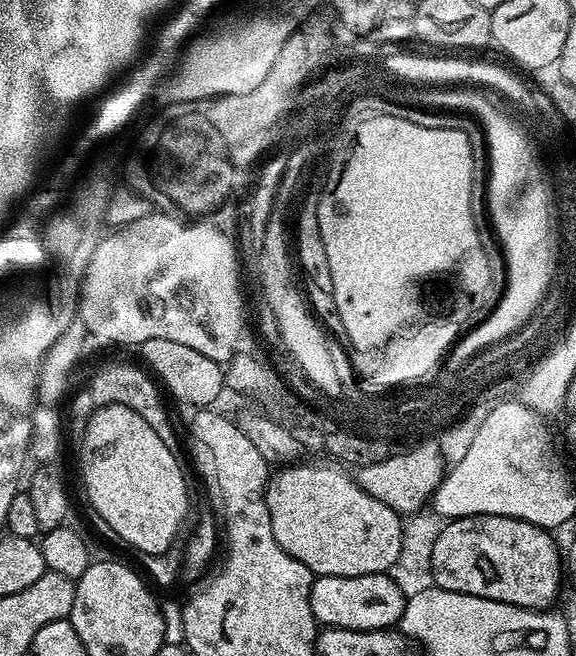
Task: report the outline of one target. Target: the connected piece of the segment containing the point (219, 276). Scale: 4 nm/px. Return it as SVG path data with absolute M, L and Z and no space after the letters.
M149 214L133 224L125 224L109 231L101 240L98 250L94 252L94 258L90 258L90 266L84 275L84 285L80 288L79 319L84 320L88 328L89 337L97 336L108 344L132 344L139 346L150 338L170 338L170 342L182 342L185 346L191 346L198 350L198 354L206 354L214 362L221 366L227 365L235 356L233 345L236 344L236 333L240 329L240 301L237 300L235 275L232 272L232 251L228 247L225 236L219 236L209 228L182 228L181 219L172 214Z

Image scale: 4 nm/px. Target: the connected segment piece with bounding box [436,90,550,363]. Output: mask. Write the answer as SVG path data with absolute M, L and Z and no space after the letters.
M440 90L436 100L441 109L463 110L479 119L484 134L488 138L488 158L490 161L490 175L488 177L488 198L486 201L487 211L492 211L492 224L496 227L496 236L500 239L500 244L504 247L504 260L508 263L508 285L504 288L504 293L500 296L500 301L496 304L496 309L481 322L477 328L472 328L460 341L457 339L451 345L448 355L455 363L460 363L468 355L474 358L484 348L489 348L500 340L505 340L514 335L524 324L527 324L536 311L540 300L543 298L542 290L545 281L548 280L548 239L546 238L546 223L544 192L541 191L541 184L536 180L536 168L532 168L532 160L528 156L528 148L524 148L524 140L508 128L507 115L499 112L488 100L483 100L480 96L475 96L472 92L450 92L454 90Z

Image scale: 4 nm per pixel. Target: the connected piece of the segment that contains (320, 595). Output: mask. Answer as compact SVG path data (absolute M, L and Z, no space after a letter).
M362 574L361 576L317 576L310 590L310 606L314 618L329 628L350 630L388 630L399 621L404 609L402 590L388 574Z

